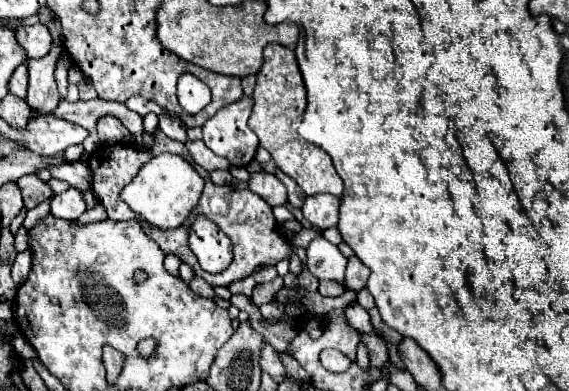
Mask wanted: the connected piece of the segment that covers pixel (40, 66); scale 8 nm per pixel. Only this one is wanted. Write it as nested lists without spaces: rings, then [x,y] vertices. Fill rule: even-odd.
[[[54,45],[48,55],[44,55],[42,59],[32,59],[32,63],[28,63],[30,83],[28,83],[26,103],[30,105],[32,111],[38,111],[42,115],[50,115],[60,101],[60,95],[56,91],[56,79],[54,79],[54,67],[60,53],[62,47]]]

